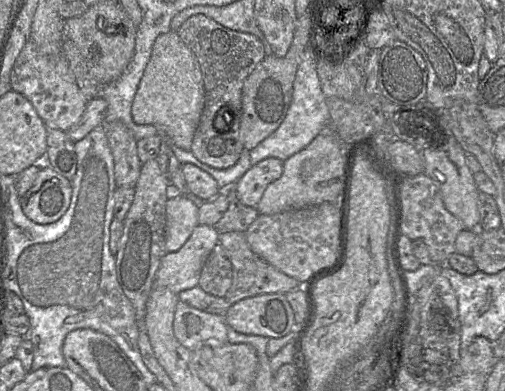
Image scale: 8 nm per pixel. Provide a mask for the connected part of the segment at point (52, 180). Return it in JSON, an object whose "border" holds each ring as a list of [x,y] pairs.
{"border":[[[45,163],[41,164],[38,176],[33,186],[20,197],[24,214],[33,222],[47,225],[58,221],[67,211],[71,202],[72,184],[64,176],[58,174]]]}

